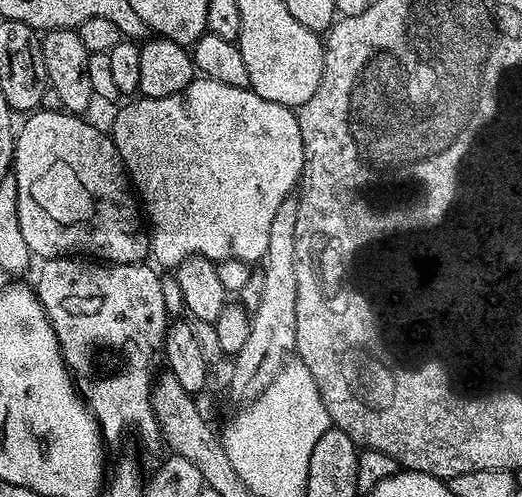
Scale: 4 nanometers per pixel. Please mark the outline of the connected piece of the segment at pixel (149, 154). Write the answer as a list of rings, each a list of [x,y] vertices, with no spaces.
[[[197,78],[192,80],[178,94],[170,94],[166,98],[136,98],[128,104],[116,116],[116,121],[110,127],[110,135],[112,141],[116,143],[116,149],[120,155],[120,160],[124,163],[124,171],[127,172],[129,181],[138,197],[139,203],[142,205],[143,211],[146,213],[146,220],[152,223],[150,227],[150,256],[157,265],[162,265],[165,269],[175,269],[177,264],[181,264],[188,256],[204,256],[213,262],[221,260],[247,260],[249,262],[263,261],[266,254],[266,246],[270,246],[270,226],[274,223],[274,214],[278,214],[278,206],[282,206],[282,202],[286,202],[288,196],[293,195],[297,191],[300,178],[304,175],[304,143],[302,142],[302,130],[298,126],[298,118],[293,109],[282,106],[278,102],[266,102],[266,98],[258,98],[258,94],[254,94],[251,88],[239,88],[238,86],[226,86],[222,82],[214,82],[213,80],[205,80]]]

